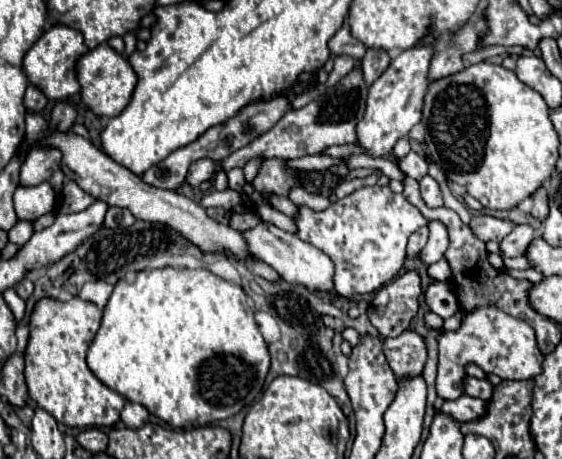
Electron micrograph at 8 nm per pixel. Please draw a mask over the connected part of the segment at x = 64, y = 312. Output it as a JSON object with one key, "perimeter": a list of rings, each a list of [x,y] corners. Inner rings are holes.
{"perimeter":[[[78,296],[68,302],[44,298],[30,318],[30,342],[26,346],[26,384],[30,398],[58,422],[72,428],[104,428],[120,420],[126,400],[104,386],[86,366],[86,352],[100,328],[102,310]]]}

